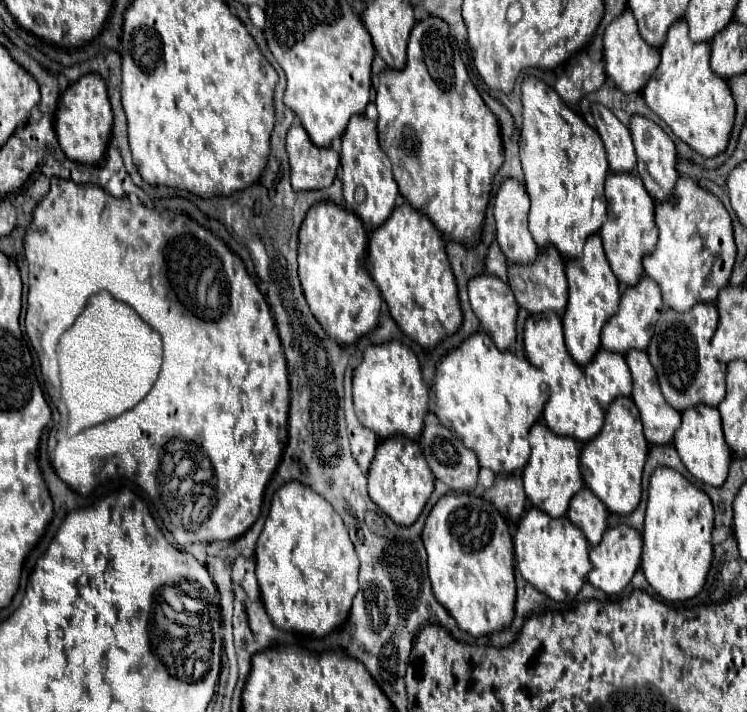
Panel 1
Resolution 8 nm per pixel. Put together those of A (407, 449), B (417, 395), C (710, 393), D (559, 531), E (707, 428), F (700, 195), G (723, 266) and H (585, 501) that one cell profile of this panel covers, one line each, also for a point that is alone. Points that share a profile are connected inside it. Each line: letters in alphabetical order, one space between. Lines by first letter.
A
B
C
D
E
F G
H

